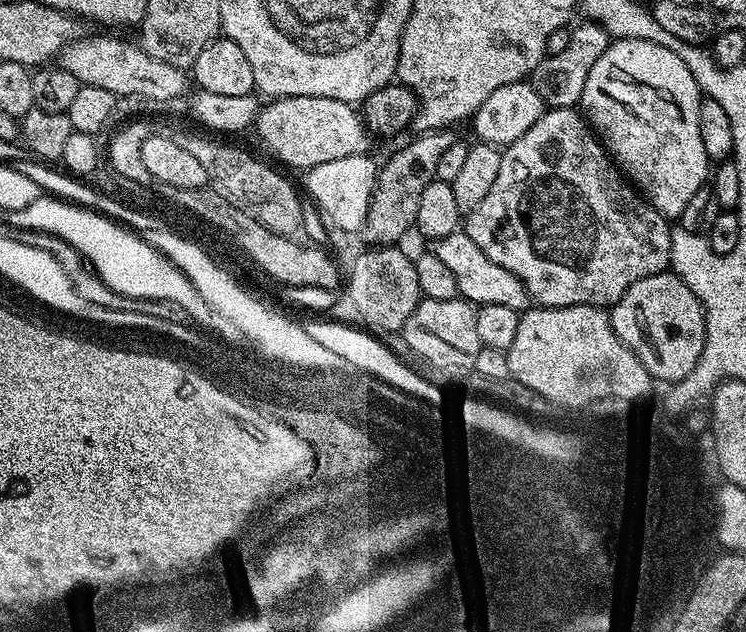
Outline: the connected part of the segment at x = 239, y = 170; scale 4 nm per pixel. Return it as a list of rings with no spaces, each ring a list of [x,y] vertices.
[[[140,118],[129,122],[116,132],[118,140],[112,136],[116,144],[128,144],[128,140],[140,140],[140,136],[150,138],[170,138],[188,151],[206,170],[211,187],[226,198],[238,210],[242,210],[254,222],[266,226],[274,234],[282,234],[282,238],[290,238],[290,242],[311,245],[312,236],[308,233],[308,220],[304,217],[304,204],[296,193],[296,188],[280,172],[275,172],[268,164],[263,164],[256,156],[248,152],[239,152],[232,144],[215,144],[212,140],[203,140],[200,136],[191,136],[188,132],[176,132],[172,124],[163,124],[156,118]]]

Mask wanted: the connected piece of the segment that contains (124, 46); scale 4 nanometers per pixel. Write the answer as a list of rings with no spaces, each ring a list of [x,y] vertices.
[[[85,34],[60,49],[58,64],[70,74],[74,74],[74,78],[78,78],[81,85],[99,86],[102,90],[110,90],[110,94],[117,97],[141,96],[147,100],[163,102],[178,99],[190,88],[185,69],[158,62],[158,58],[150,58],[150,54],[146,54],[146,50],[142,50],[139,43],[132,41],[131,44],[130,41],[119,40],[116,36]]]

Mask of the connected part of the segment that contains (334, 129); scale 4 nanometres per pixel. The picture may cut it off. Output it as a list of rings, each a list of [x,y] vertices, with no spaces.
[[[282,96],[273,99],[259,109],[254,128],[260,131],[261,142],[282,163],[301,170],[322,166],[322,162],[335,162],[337,158],[365,155],[373,140],[363,115],[353,105],[334,98]]]

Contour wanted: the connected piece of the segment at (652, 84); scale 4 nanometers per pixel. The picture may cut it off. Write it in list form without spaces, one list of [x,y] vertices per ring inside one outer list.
[[[612,40],[602,54],[602,58],[598,58],[598,62],[594,62],[594,67],[590,69],[590,74],[586,78],[586,86],[582,90],[579,107],[582,109],[592,131],[596,133],[600,143],[604,145],[608,155],[612,157],[625,177],[634,182],[644,199],[669,218],[679,218],[682,210],[686,210],[686,205],[690,202],[691,196],[700,188],[705,187],[710,180],[710,161],[706,149],[702,146],[700,119],[698,118],[701,99],[700,87],[694,82],[694,74],[690,74],[688,64],[682,62],[682,58],[678,54],[674,54],[674,50],[645,40]]]

